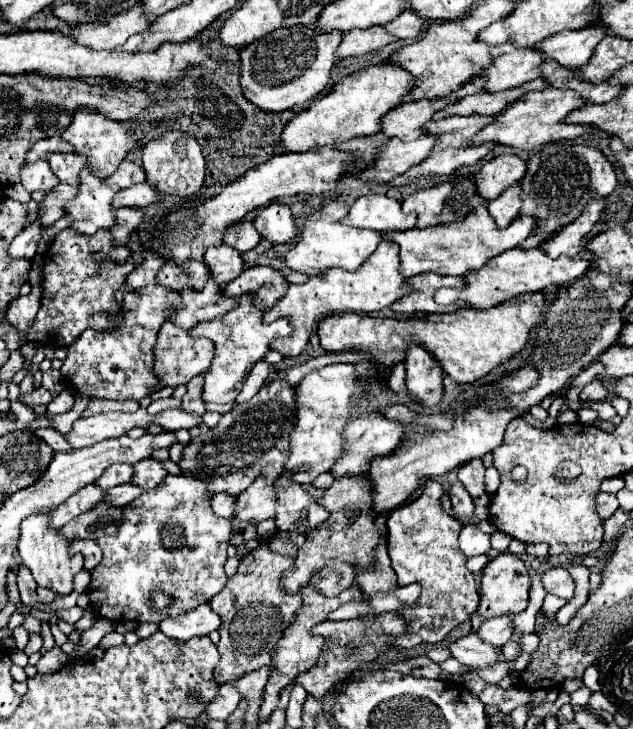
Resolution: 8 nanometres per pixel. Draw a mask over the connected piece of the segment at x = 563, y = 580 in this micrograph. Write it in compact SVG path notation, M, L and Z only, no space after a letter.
M563 567L547 569L545 575L543 575L543 585L545 585L547 593L553 593L553 595L565 599L565 601L573 599L575 581L573 581L571 573L567 569L563 569Z

